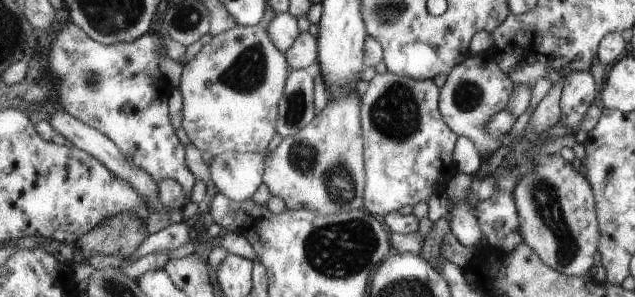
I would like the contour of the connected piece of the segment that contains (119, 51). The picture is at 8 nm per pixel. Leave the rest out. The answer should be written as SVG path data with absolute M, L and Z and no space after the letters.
M70 20L56 32L50 33L53 39L47 57L50 74L54 76L55 92L63 110L106 136L121 150L120 154L128 164L146 172L156 184L160 180L174 179L182 187L185 199L189 200L195 176L185 161L185 146L178 142L168 120L166 98L170 96L170 86L168 80L158 72L158 48L162 44L153 29L141 34L136 41L111 45L97 43Z

